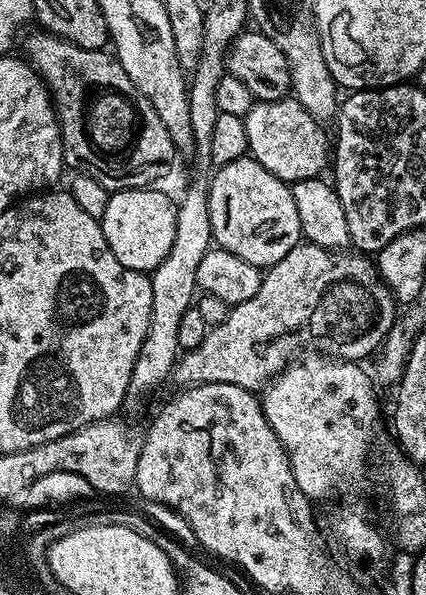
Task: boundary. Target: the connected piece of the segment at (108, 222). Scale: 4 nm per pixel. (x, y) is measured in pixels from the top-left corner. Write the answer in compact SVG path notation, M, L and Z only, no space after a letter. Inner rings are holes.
M148 187L110 192L107 211L99 218L107 247L123 263L123 267L136 273L152 274L167 259L171 243L175 243L177 207L174 198L160 193L160 188Z

